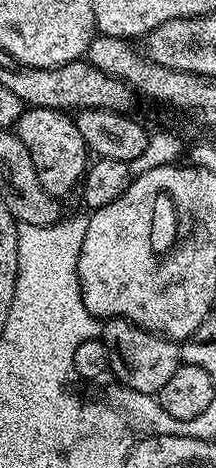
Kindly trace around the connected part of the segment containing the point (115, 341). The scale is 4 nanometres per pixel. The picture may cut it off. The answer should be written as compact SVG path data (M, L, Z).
M110 318L103 323L102 337L110 352L110 374L121 382L125 391L134 394L159 395L162 384L178 372L182 365L180 350L175 341L163 338L161 334L151 334L124 318Z

